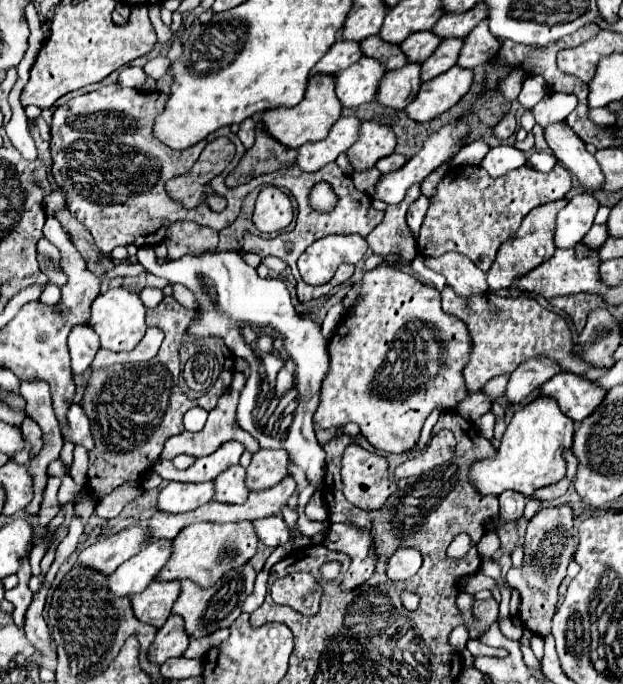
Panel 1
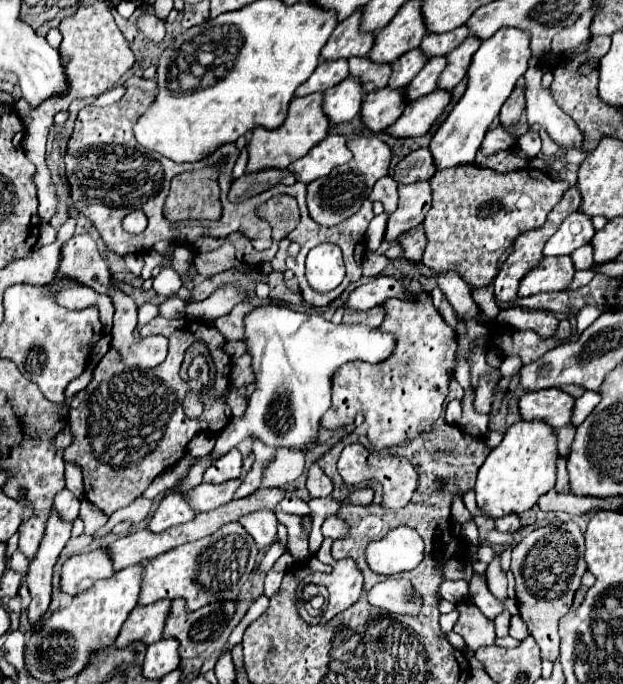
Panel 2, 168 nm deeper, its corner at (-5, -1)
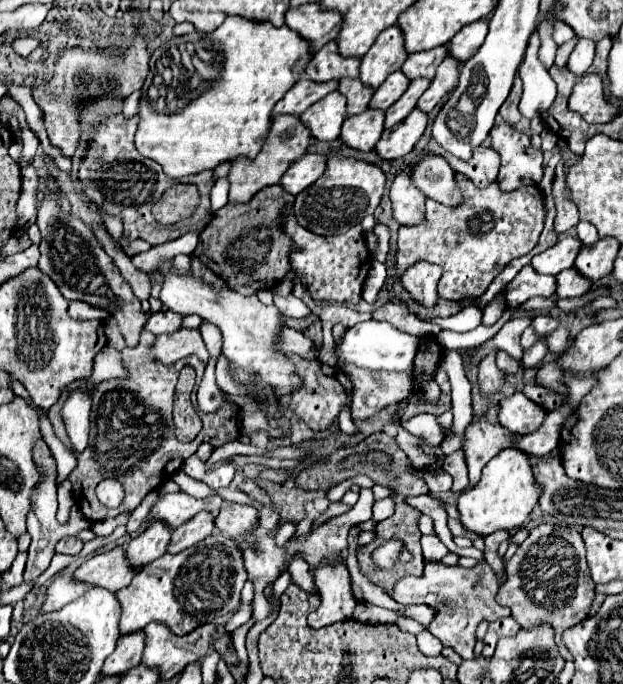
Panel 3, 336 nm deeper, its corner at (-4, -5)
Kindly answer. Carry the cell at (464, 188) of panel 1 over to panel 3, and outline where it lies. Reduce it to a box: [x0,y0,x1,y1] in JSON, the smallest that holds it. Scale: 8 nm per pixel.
[397,174,547,302]

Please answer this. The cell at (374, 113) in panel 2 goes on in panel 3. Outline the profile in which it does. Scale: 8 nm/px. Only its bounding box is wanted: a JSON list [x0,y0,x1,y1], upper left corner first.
[341,108,385,152]

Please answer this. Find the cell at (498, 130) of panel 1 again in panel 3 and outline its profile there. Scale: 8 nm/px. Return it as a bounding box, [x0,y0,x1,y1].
[499,78,521,124]

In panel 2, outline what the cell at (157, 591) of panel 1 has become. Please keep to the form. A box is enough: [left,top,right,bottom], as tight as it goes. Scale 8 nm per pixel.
[114,602,170,648]

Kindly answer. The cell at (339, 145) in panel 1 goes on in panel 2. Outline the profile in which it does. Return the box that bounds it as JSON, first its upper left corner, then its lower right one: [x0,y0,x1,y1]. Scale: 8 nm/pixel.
[288,136,352,184]

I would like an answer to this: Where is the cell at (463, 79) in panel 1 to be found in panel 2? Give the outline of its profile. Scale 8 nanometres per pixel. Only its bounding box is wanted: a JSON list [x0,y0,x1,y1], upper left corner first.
[386,90,450,138]

